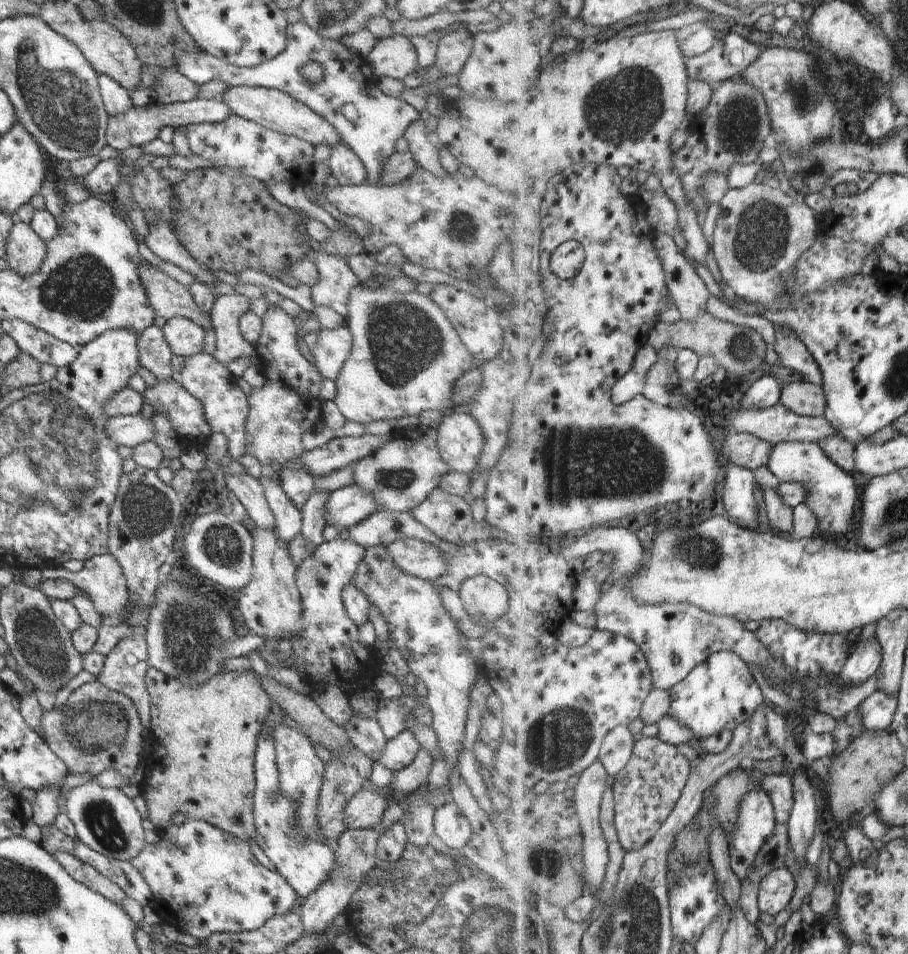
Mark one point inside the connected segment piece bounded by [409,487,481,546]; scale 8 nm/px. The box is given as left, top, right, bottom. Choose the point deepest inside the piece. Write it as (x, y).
(447, 516)

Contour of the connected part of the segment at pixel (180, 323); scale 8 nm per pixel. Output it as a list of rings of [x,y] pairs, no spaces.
[[[182,317],[167,320],[163,337],[174,356],[191,357],[204,352],[205,330],[191,320]]]

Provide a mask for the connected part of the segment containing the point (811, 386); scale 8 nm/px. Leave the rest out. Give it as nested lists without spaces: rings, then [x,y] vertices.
[[[808,380],[785,386],[781,402],[800,416],[807,417],[824,417],[829,406],[825,388]]]

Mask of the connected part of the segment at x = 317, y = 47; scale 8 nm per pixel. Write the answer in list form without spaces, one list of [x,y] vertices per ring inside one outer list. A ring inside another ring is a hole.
[[[302,21],[292,24],[287,23],[287,49],[272,60],[263,62],[257,67],[240,68],[202,51],[196,52],[196,54],[180,53],[176,58],[176,68],[197,86],[216,79],[228,82],[228,87],[259,86],[278,89],[295,98],[298,102],[305,104],[325,121],[328,121],[337,130],[342,142],[346,143],[350,150],[362,160],[367,170],[368,184],[370,185],[382,185],[383,164],[395,152],[396,140],[403,136],[410,124],[420,119],[420,113],[412,105],[406,103],[402,98],[391,97],[380,90],[378,84],[381,78],[374,74],[365,57],[350,51],[340,41],[321,37]],[[310,62],[318,63],[324,71],[323,77],[314,84],[307,81],[301,71],[301,68]]]

